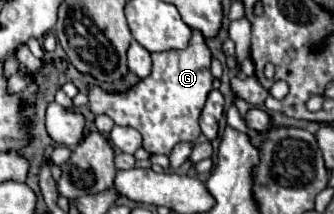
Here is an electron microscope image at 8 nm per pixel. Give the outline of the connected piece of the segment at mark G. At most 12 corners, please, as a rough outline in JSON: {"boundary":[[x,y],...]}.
{"boundary":[[200,31],[152,53],[124,95],[90,89],[94,115],[134,127],[148,153],[200,137],[212,89]]}

